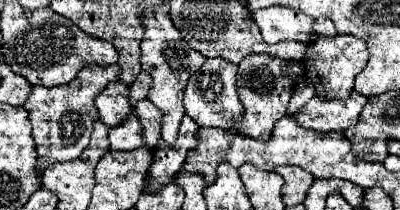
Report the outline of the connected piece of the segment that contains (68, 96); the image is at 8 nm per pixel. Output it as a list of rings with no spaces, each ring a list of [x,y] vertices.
[[[89,64],[77,72],[75,80],[63,86],[33,86],[31,96],[23,106],[29,112],[29,120],[33,124],[33,138],[37,144],[41,168],[47,168],[53,162],[71,162],[81,156],[89,144],[93,122],[99,116],[95,108],[95,96],[103,92],[103,88],[111,82],[119,82],[119,64]]]

